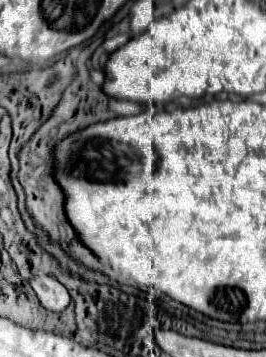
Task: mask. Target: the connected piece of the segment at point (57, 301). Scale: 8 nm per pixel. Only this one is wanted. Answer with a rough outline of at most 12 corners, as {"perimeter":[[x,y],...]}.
{"perimeter":[[53,276],[31,278],[41,306],[63,312],[71,302]]}

